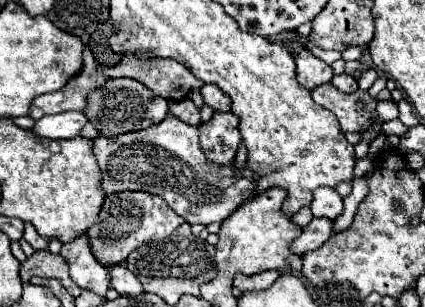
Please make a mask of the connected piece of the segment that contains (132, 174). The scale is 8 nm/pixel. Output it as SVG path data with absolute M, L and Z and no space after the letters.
M171 115L143 131L131 131L109 139L99 135L93 139L93 153L103 173L103 193L111 195L119 191L147 191L159 195L187 223L221 223L241 203L253 197L253 173L247 167L243 173L237 173L233 165L219 167L207 161L199 147L197 127L185 125Z

